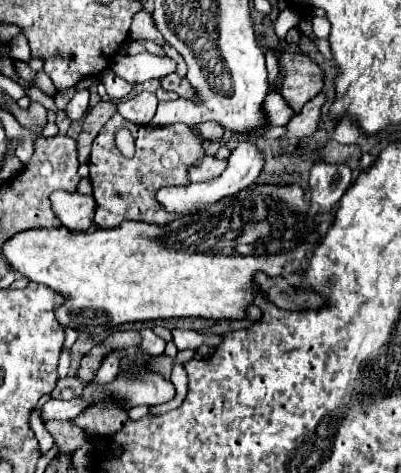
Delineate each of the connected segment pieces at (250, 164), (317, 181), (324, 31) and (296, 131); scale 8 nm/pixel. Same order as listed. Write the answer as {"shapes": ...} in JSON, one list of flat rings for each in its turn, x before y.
{"shapes":[[[243,139,243,141,239,141,237,147,231,151,229,165,227,165,227,169,225,169,217,179,203,181,203,183,191,183,191,185,187,185,187,187,165,187,165,189,161,189,161,191,157,193,157,199,159,199,159,203,161,203,167,211,171,211,171,213,189,213,189,211,193,211,193,207,205,209,207,205,217,203,219,199,229,197,229,195,235,195,235,193,239,193,241,189,253,185,253,183,257,181,261,169,263,169,263,163,265,163,263,153,261,153,255,145,251,145,251,141]],[[317,161,309,177,311,203,317,205,319,211,331,211,351,183,351,169,347,165]],[[313,17,311,23,313,23,313,33,315,33,319,39,327,39,327,37,329,37,331,25,329,25,329,19,327,19,327,17]],[[317,95,315,99,311,99,301,113,297,113,295,119,291,119,291,123,287,125,287,139,291,137,307,137,313,135,317,131,319,119,321,119,321,107,325,103,325,95]]]}

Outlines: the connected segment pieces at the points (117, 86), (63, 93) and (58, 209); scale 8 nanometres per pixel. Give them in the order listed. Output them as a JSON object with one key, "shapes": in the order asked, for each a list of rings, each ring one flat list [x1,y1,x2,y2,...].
{"shapes":[[[109,71,109,75,103,79,103,85,105,85,107,95,109,95,111,99,123,99,123,97,135,87,135,85,131,85,131,83,125,83,125,79,117,77,113,71]],[[69,87,69,89,59,89,55,95,53,95,53,101,55,101,55,105,59,107,59,109,63,109,69,101,71,101,71,97,75,95,75,87]],[[53,191,51,205,55,215,69,231,87,231,93,225,95,201,91,195,83,195,77,191]]]}

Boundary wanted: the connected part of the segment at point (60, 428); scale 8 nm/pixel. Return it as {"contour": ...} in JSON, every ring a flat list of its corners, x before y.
{"contour":[[47,421,45,427,53,435,61,453,71,455,75,449,87,443,87,433,81,427,73,425,71,421]]}

